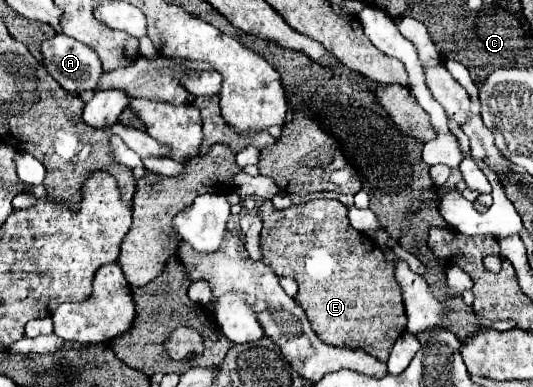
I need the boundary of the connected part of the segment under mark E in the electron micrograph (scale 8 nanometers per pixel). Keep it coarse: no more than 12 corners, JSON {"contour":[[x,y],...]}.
{"contour":[[337,199],[263,221],[263,263],[329,345],[387,361],[393,265]]}

